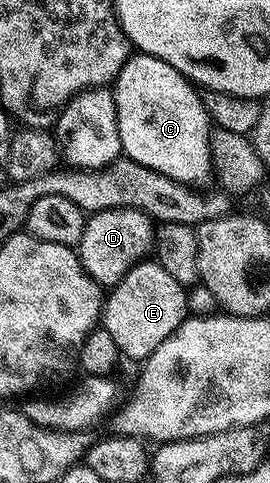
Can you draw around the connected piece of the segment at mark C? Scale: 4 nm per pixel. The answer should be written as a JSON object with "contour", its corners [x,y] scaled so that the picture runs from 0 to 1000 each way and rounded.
{"contour":[[[493,110],[433,153],[415,190],[459,327],[496,329],[515,342],[544,342],[544,350],[574,350],[574,358],[604,358],[667,379],[744,383],[759,369],[778,369],[789,350],[774,306],[781,248],[748,190],[681,155],[619,135],[619,126],[589,126],[589,118]]]}

